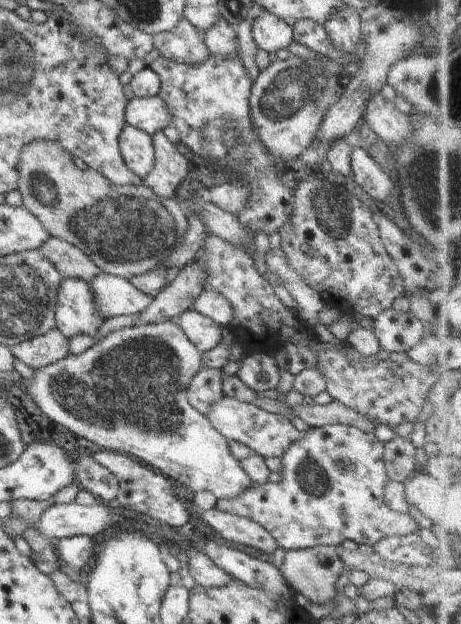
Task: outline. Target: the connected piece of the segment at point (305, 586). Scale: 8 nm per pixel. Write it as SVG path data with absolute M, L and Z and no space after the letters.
M319 545L310 549L286 551L279 570L296 594L303 594L313 604L331 604L336 598L335 582L343 572L344 562L333 546Z

